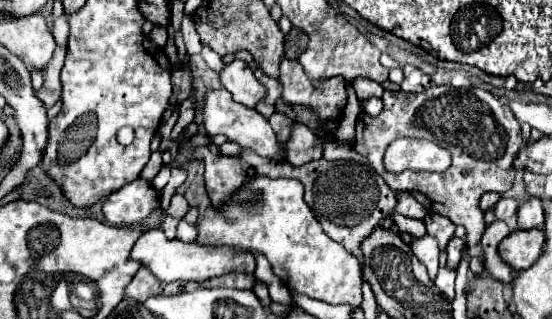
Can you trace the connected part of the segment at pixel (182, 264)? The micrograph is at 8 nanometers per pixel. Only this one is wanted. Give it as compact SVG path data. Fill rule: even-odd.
M152 228L144 232L132 248L132 258L150 266L156 278L162 282L204 282L212 278L220 278L224 274L252 274L256 270L254 250L248 248L232 248L232 246L202 246L202 244L184 244L180 240L168 240L160 228Z

